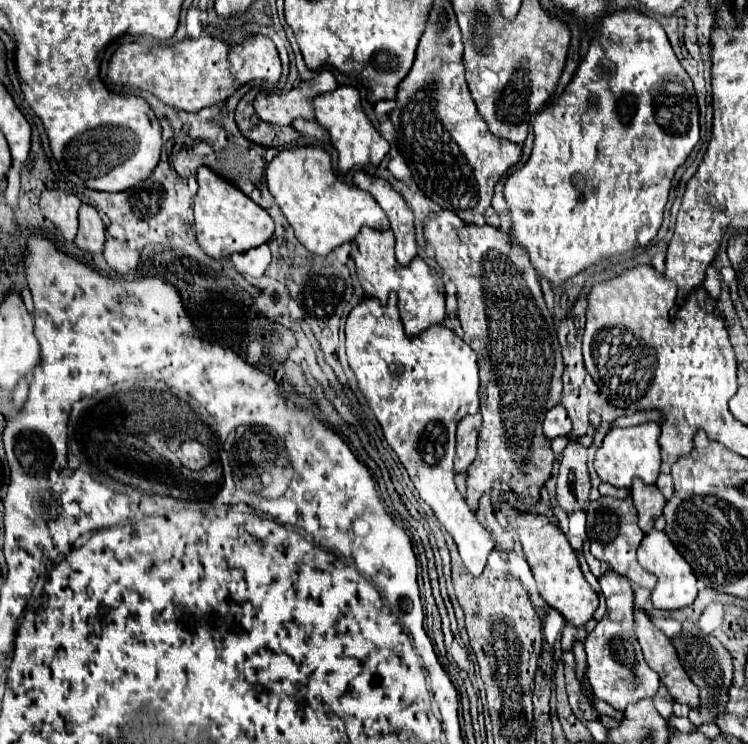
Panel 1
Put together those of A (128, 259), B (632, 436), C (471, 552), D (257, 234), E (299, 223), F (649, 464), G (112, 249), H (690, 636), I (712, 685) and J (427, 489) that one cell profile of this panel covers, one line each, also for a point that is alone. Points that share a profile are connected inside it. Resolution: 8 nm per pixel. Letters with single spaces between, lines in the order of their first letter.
A G
B F
C J
D
E
H I

